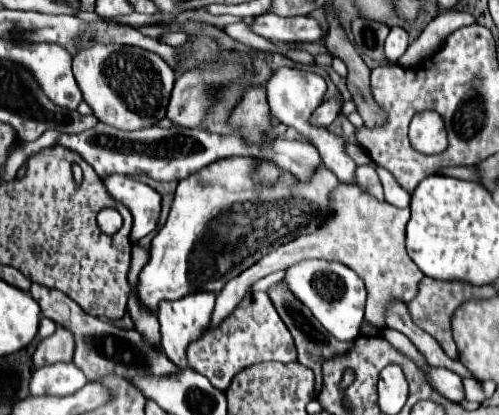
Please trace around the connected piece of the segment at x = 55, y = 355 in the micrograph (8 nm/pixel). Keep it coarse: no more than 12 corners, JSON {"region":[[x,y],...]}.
{"region":[[62,326],[38,344],[34,368],[72,362],[72,334]]}

